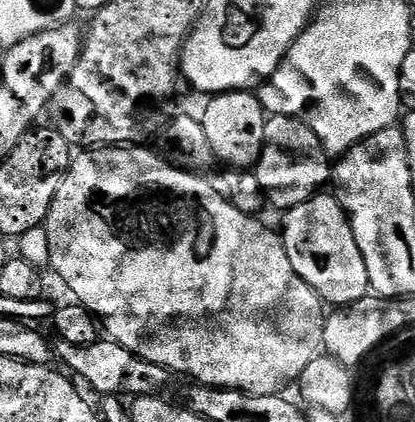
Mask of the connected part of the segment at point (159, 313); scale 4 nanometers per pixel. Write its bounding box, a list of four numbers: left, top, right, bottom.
[44,147,327,395]

